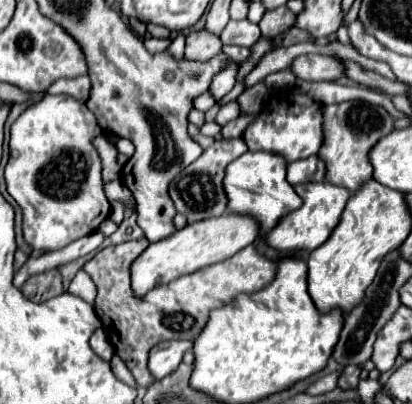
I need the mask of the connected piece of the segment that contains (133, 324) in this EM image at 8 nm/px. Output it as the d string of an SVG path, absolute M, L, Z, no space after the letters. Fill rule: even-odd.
M140 239L106 247L82 267L98 287L94 309L98 319L102 321L104 333L108 335L116 353L122 357L140 387L148 387L150 383L154 383L146 367L148 351L152 349L152 345L168 339L192 341L206 325L208 313L212 309L228 305L228 301L232 301L240 293L256 293L270 285L276 277L276 265L264 255L256 253L254 245L248 245L224 263L214 263L210 267L198 269L190 275L180 277L178 281L148 291L148 295L142 299L136 299L130 289L130 263L146 245L148 241Z

